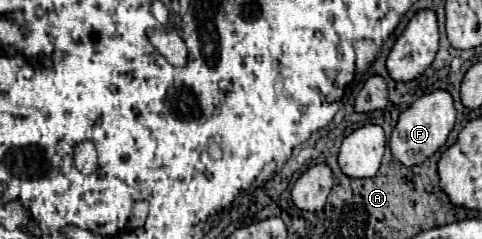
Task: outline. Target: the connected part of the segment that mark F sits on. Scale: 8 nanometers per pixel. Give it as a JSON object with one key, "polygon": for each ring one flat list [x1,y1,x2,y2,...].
{"polygon":[[435,90,431,94,417,98,407,110,399,114,397,126,389,140,389,148,395,160,399,160,401,164,405,166,421,164,447,142,447,136,453,130,453,124,455,124,455,106,453,106,451,94,447,90]]}

